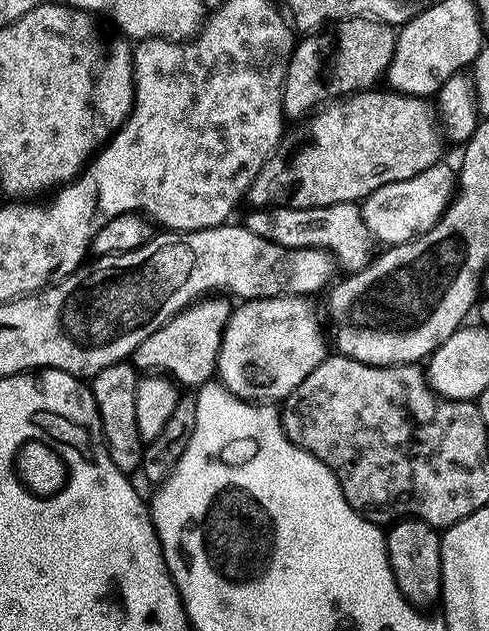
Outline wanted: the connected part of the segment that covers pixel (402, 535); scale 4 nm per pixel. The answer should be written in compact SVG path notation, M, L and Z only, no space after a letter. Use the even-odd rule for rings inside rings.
M401 519L386 528L387 556L397 589L412 607L431 609L440 602L443 594L441 577L441 541L440 532L420 519Z

